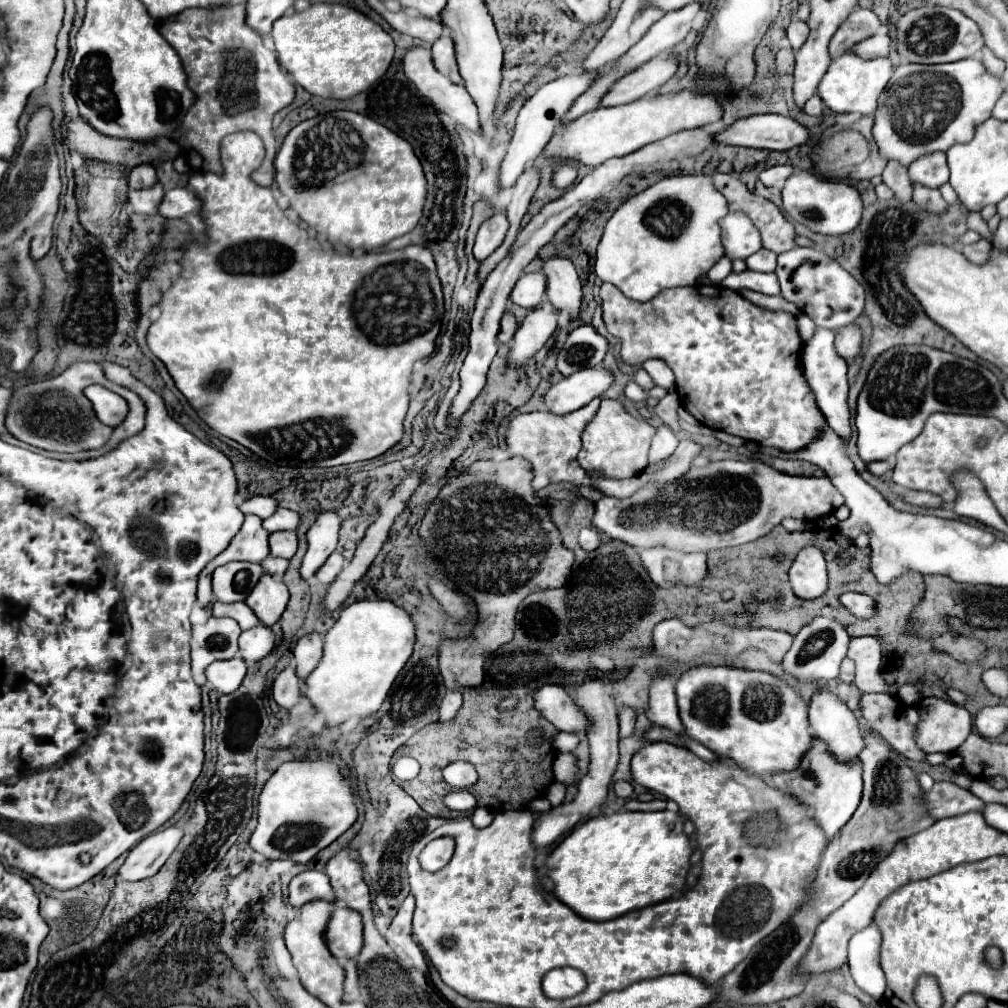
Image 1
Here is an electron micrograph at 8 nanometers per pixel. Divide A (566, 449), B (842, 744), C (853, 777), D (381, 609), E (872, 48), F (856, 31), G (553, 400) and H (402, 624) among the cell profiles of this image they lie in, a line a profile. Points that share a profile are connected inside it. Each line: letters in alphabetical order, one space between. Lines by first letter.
A
B
C
D H
E
F
G

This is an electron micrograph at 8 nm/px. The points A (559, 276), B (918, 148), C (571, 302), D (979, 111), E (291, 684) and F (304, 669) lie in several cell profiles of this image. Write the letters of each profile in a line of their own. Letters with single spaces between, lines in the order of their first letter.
A C
B D
E
F

